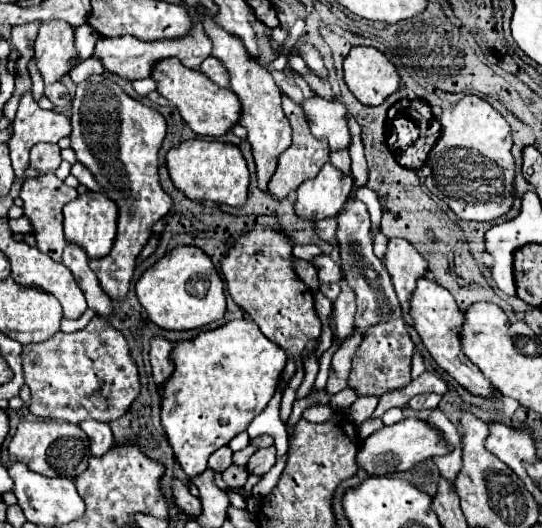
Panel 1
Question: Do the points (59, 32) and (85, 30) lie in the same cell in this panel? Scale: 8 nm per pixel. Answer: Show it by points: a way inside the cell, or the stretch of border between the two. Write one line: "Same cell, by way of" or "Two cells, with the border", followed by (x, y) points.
Two cells, with the border (70, 70), (70, 62), (73, 61), (74, 58), (77, 58), (77, 52), (75, 51), (74, 46), (74, 28)

